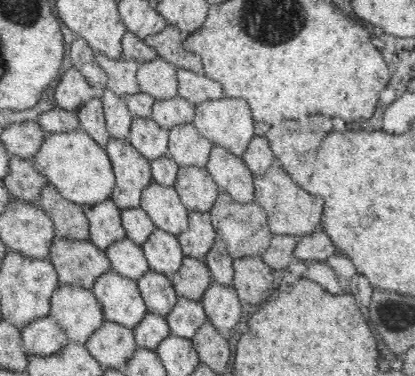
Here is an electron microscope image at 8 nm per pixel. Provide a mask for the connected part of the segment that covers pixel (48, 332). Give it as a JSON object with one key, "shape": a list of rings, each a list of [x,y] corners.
{"shape":[[[50,315],[33,319],[20,332],[29,354],[53,355],[69,344],[68,335]]]}

